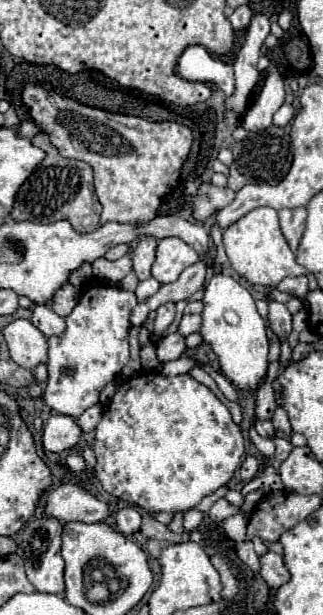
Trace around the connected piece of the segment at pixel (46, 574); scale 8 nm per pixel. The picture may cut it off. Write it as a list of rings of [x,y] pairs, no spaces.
[[[44,517],[24,525],[20,535],[20,549],[26,565],[26,575],[30,583],[36,587],[36,591],[42,591],[42,593],[64,591],[64,559],[60,555],[60,543],[62,543],[62,523],[58,523],[56,519]]]

